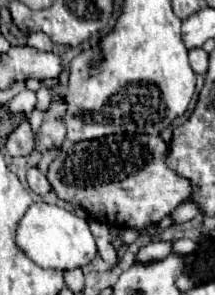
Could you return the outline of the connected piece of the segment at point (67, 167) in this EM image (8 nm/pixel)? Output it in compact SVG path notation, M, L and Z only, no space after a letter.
M107 135L91 141L79 141L63 149L63 153L59 153L59 159L55 157L55 161L49 165L47 179L59 199L79 205L95 221L121 229L143 229L149 223L161 221L179 203L185 203L193 191L193 185L187 179L179 177L165 165L167 149L167 141L163 141L159 135Z

